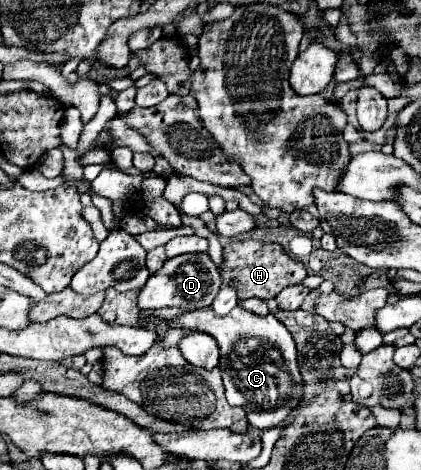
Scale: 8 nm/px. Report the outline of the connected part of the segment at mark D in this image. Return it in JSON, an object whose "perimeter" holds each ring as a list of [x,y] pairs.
{"perimeter":[[[207,252],[175,256],[175,258],[167,260],[161,270],[151,274],[147,284],[141,288],[139,308],[141,310],[159,310],[159,308],[167,308],[167,306],[177,306],[177,308],[187,308],[187,310],[207,308],[213,304],[221,284],[223,282],[219,278],[219,270]]]}

